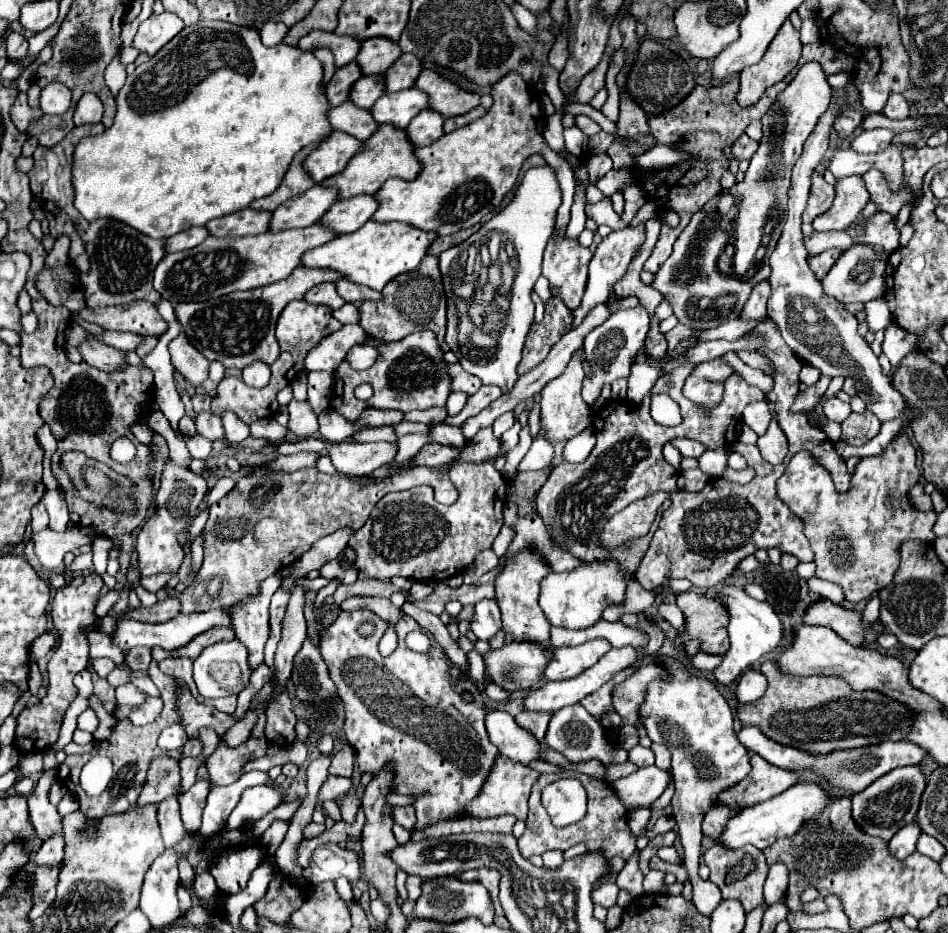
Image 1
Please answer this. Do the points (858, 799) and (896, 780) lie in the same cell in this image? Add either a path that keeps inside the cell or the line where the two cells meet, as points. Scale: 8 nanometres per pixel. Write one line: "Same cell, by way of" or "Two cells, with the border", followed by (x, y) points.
Same cell, by way of (877, 788)

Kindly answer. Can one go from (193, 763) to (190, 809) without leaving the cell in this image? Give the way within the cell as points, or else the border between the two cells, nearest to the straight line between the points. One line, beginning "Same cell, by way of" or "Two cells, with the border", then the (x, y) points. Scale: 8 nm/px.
Two cells, with the border (178, 797), (180, 797), (182, 794), (184, 794), (184, 792), (187, 792), (190, 788), (192, 788), (192, 786), (196, 783), (197, 779)

